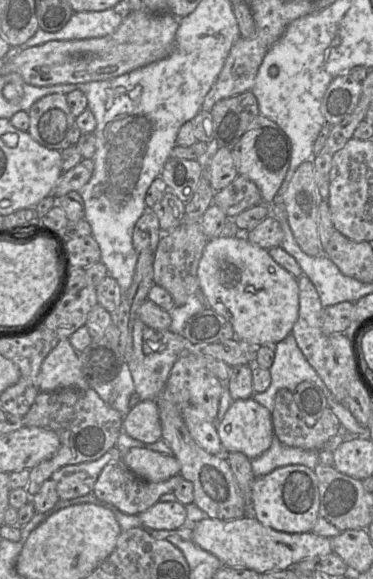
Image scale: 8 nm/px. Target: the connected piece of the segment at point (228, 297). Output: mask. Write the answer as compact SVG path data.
M216 237L207 242L198 263L199 291L208 307L231 324L235 337L251 346L274 346L291 334L299 311L297 278L245 237Z

